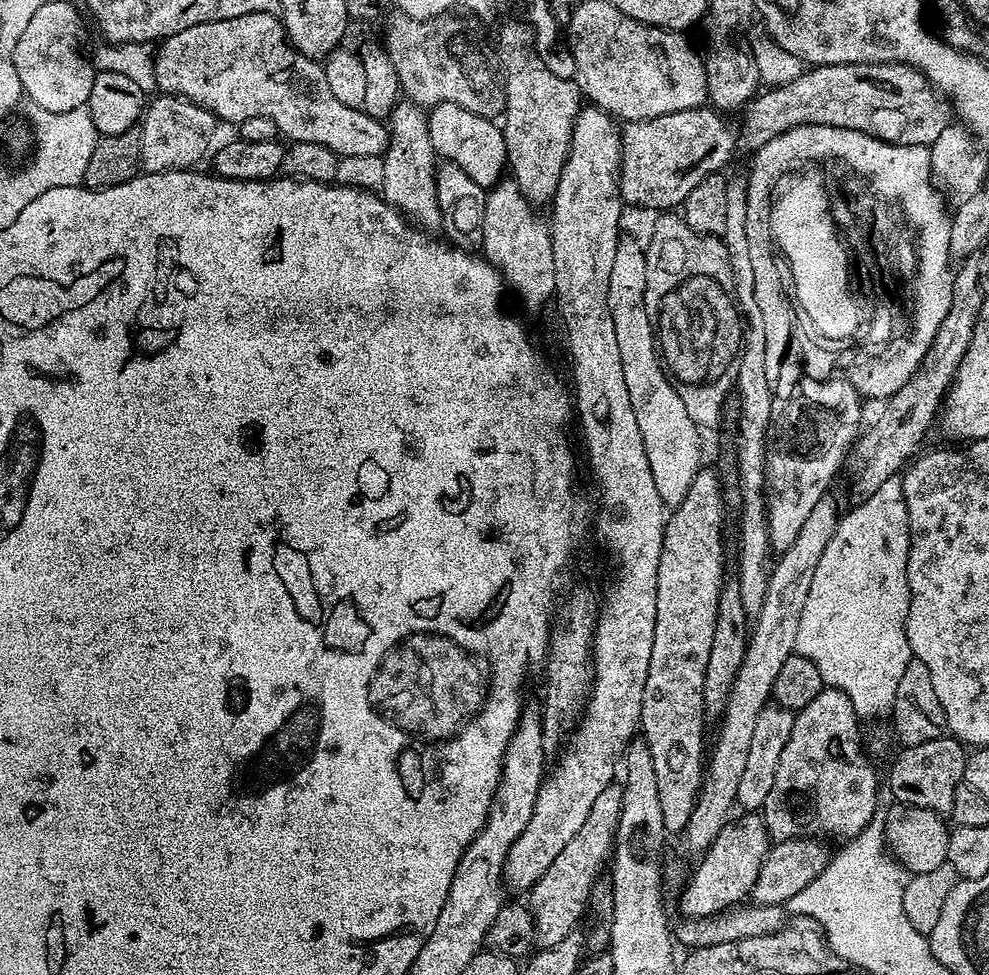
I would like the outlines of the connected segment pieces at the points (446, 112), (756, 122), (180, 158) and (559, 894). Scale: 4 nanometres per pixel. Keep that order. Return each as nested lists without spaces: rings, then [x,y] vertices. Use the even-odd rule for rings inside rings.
[[[454,102],[435,104],[427,117],[430,146],[434,146],[437,157],[456,164],[485,190],[491,190],[500,183],[506,172],[508,150],[504,129],[495,119],[462,110],[462,106],[454,106]]]
[[[850,63],[811,67],[788,84],[754,96],[744,105],[740,118],[738,142],[749,152],[799,125],[857,130],[866,138],[888,144],[928,148],[952,122],[952,111],[925,76],[909,64]]]
[[[157,95],[157,100],[147,105],[138,125],[140,133],[140,168],[144,172],[174,172],[188,170],[200,159],[209,155],[213,147],[212,135],[218,121],[212,113],[183,96]]]
[[[616,782],[606,790],[602,790],[602,794],[598,794],[594,807],[590,810],[590,818],[586,818],[586,822],[579,828],[578,834],[574,834],[574,838],[570,838],[570,842],[566,842],[566,847],[558,853],[558,858],[554,858],[554,862],[550,862],[550,866],[546,866],[546,874],[542,874],[542,878],[538,878],[538,882],[533,884],[527,893],[526,900],[532,909],[532,916],[536,920],[536,944],[540,948],[554,946],[558,942],[562,942],[562,938],[566,938],[566,934],[577,931],[579,924],[576,923],[583,918],[584,911],[588,908],[592,887],[595,886],[600,871],[603,868],[605,871],[606,865],[613,857],[623,794],[623,787]]]

